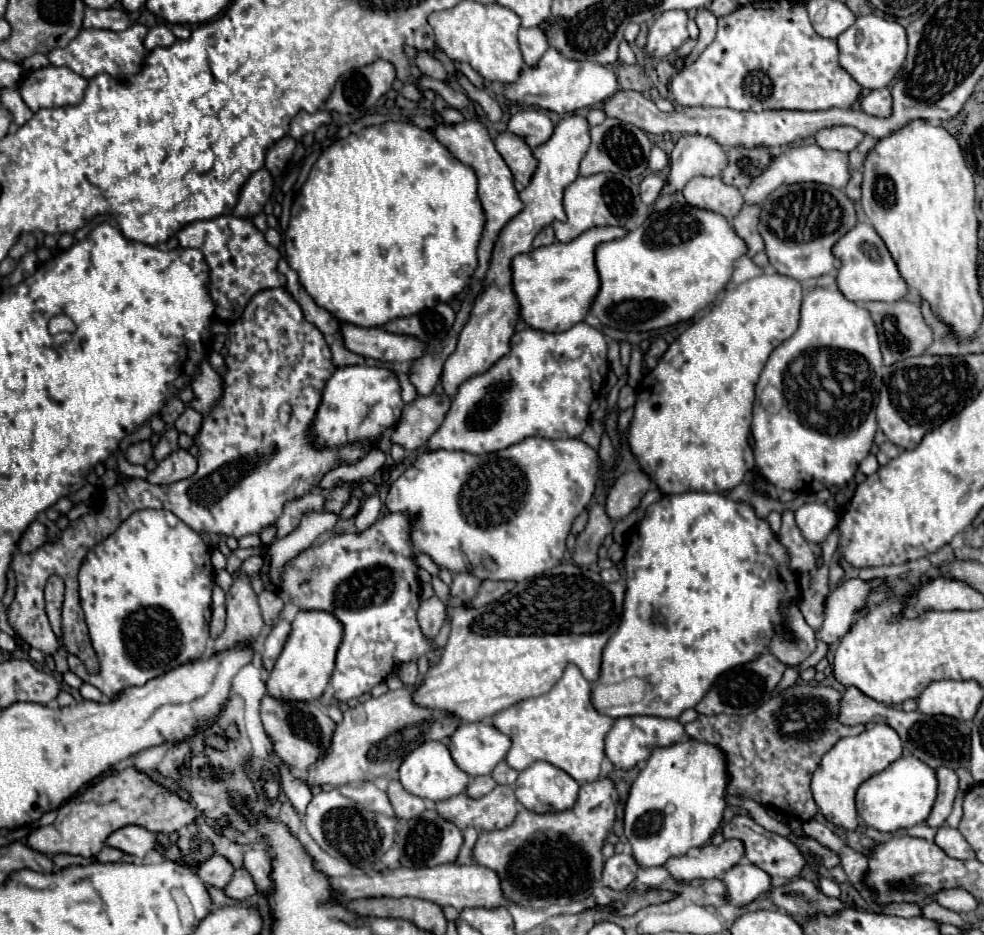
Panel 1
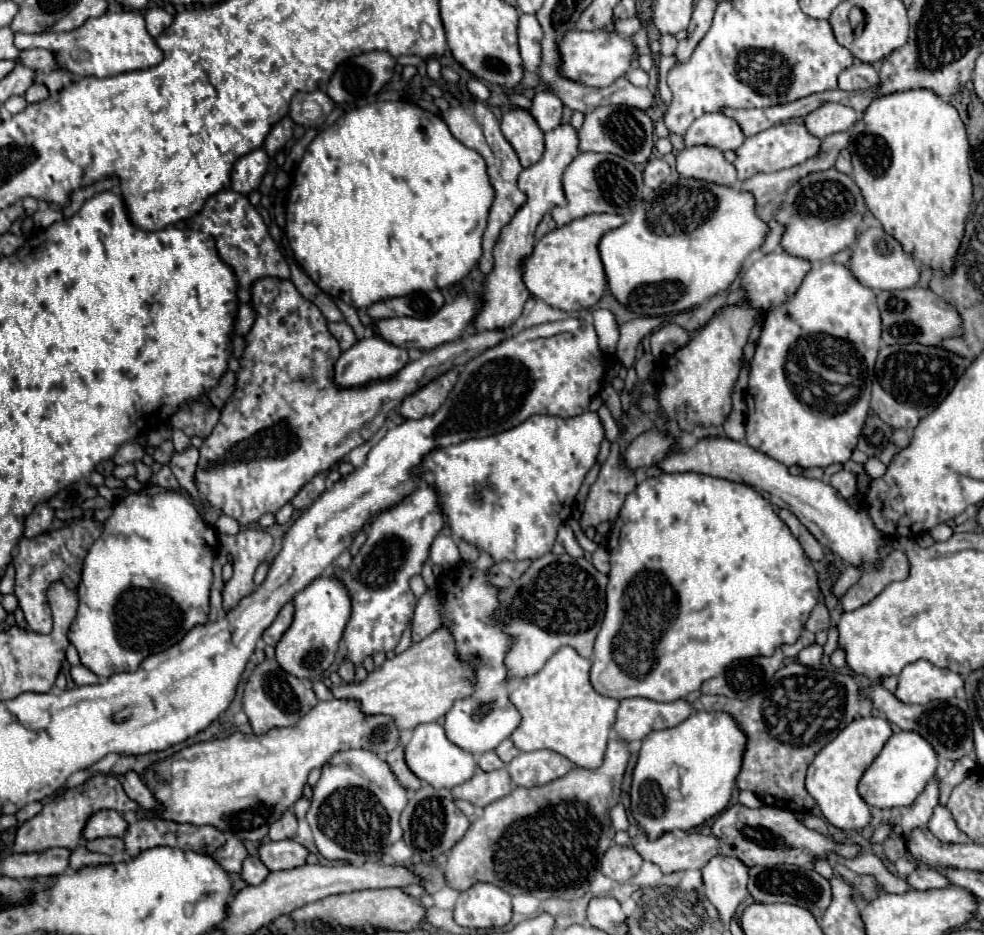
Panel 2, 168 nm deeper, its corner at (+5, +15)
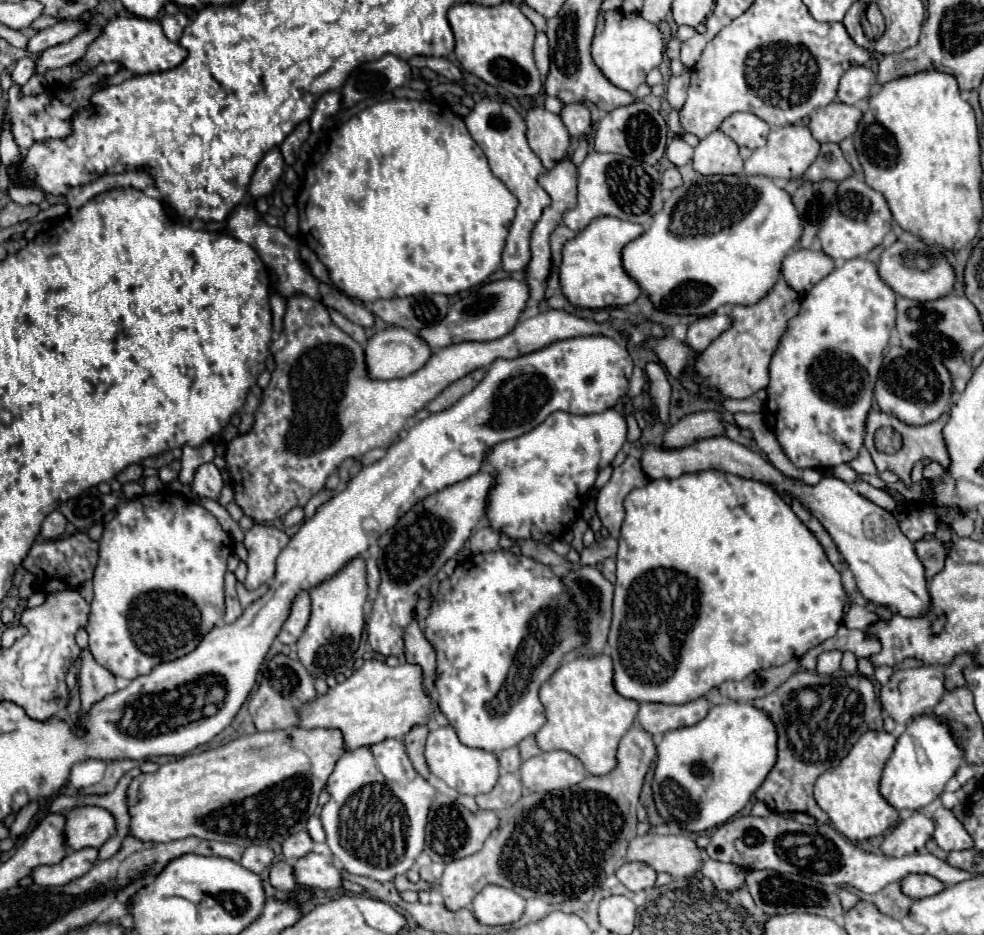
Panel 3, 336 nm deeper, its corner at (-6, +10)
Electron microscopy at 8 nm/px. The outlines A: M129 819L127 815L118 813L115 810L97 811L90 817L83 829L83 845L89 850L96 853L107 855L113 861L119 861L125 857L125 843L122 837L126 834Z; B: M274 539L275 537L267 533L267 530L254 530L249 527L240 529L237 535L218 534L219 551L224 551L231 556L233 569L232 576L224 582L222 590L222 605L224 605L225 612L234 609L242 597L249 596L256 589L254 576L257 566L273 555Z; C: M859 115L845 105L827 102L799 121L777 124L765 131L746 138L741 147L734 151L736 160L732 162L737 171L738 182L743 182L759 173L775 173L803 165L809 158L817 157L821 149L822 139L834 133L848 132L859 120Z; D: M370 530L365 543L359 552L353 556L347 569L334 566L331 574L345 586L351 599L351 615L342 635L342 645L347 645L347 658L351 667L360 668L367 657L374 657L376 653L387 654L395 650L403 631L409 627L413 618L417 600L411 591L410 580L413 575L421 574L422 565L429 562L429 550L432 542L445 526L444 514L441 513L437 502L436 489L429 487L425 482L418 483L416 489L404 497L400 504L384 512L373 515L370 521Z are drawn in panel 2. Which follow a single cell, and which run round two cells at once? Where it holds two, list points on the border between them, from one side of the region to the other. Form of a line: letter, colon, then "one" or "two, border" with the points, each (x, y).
A: two, border (121, 838), (118, 836), (102, 836), (84, 841)
B: one
C: two, border (802, 120), (804, 126), (821, 139)
D: one

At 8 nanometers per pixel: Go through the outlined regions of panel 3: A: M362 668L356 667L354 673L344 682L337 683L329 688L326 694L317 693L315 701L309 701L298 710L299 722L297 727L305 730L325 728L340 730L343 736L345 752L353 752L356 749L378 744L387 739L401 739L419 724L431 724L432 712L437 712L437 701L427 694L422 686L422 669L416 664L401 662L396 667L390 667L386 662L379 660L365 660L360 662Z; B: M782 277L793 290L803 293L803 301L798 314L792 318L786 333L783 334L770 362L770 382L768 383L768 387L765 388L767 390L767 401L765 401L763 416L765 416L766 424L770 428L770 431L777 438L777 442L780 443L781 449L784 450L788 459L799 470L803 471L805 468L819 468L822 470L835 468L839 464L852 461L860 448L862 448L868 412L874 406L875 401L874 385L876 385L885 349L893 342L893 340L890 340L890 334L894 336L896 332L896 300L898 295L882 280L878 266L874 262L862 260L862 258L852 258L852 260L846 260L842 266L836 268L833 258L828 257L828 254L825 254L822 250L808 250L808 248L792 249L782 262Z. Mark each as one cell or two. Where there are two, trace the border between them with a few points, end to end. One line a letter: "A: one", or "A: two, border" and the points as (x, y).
A: one
B: two, border (835, 267), (819, 280), (803, 293)

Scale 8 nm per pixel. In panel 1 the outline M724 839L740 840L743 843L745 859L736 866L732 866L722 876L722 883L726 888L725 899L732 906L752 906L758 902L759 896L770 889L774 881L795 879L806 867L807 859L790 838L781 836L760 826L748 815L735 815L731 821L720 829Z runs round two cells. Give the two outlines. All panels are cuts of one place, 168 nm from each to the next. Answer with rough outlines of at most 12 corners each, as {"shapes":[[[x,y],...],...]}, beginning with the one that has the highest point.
{"shapes":[[[749,814],[721,827],[743,843],[744,860],[775,881],[795,879],[808,862],[795,842]],[[743,860],[722,876],[726,902],[752,906],[774,881]]]}

